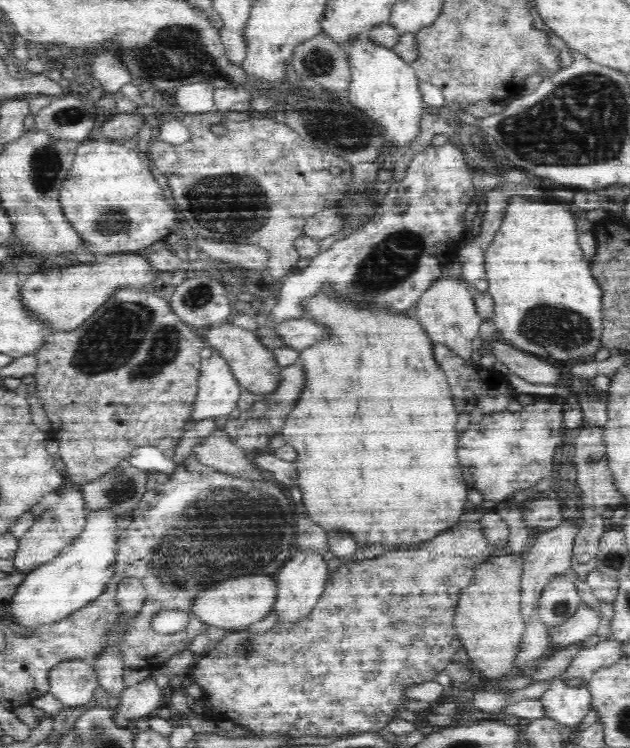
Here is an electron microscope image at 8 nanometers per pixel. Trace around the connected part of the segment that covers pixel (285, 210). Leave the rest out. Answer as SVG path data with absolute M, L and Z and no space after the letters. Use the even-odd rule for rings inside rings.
M222 112L214 113L181 113L175 119L180 121L186 129L188 129L188 140L182 142L182 144L170 144L165 142L165 140L160 139L154 143L149 144L150 158L152 158L151 166L154 168L155 172L161 178L164 184L170 186L170 192L174 196L174 202L180 210L179 216L182 216L182 220L190 222L188 226L192 231L198 232L198 234L204 234L206 238L217 238L218 240L223 240L224 242L248 242L252 245L257 245L262 248L264 254L266 254L266 262L263 263L263 267L270 272L272 278L276 279L277 282L282 282L282 279L286 277L292 270L301 265L301 257L299 252L294 249L292 240L296 236L302 235L302 222L306 220L306 216L310 216L320 210L324 210L328 207L336 207L336 204L342 200L343 192L347 188L347 184L351 182L352 173L351 167L342 158L335 157L334 155L326 154L306 142L302 136L296 134L290 127L286 126L279 118L254 118L250 117L248 120L241 122L230 121L225 119ZM214 124L216 126L222 126L226 128L226 134L216 134L214 132Z

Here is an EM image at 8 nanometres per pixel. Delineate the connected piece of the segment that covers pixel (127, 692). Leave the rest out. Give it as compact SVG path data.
M154 674L124 688L121 694L121 703L114 710L115 721L120 726L126 727L127 723L133 719L165 711L166 708L160 698L160 690L161 687Z

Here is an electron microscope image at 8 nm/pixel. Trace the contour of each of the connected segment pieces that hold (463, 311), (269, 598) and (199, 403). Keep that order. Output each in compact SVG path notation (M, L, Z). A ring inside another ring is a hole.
M450 277L442 278L432 286L414 304L413 310L426 332L435 342L446 345L451 351L461 356L465 362L470 361L471 342L478 336L483 319L475 308L473 293L467 290L464 281Z
M248 574L238 578L224 578L210 584L208 588L202 588L202 592L192 599L188 611L208 626L234 631L247 628L274 610L276 598L277 581L274 582L264 574Z
M218 353L202 359L197 392L195 399L190 402L190 414L187 419L190 426L206 418L228 415L237 408L240 399L239 386L226 361L218 357Z

